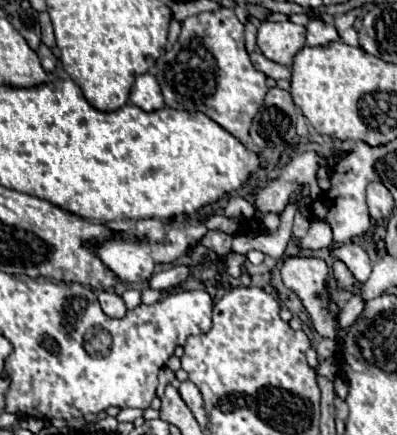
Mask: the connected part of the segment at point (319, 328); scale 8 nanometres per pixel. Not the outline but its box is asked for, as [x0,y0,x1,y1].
[280,256,340,340]

